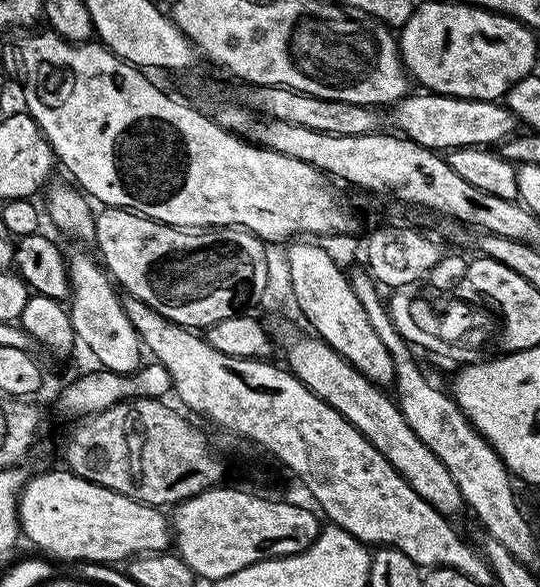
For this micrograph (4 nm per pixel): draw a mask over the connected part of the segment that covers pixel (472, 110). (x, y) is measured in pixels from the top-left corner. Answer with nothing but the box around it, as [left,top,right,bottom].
[393,93,519,153]

